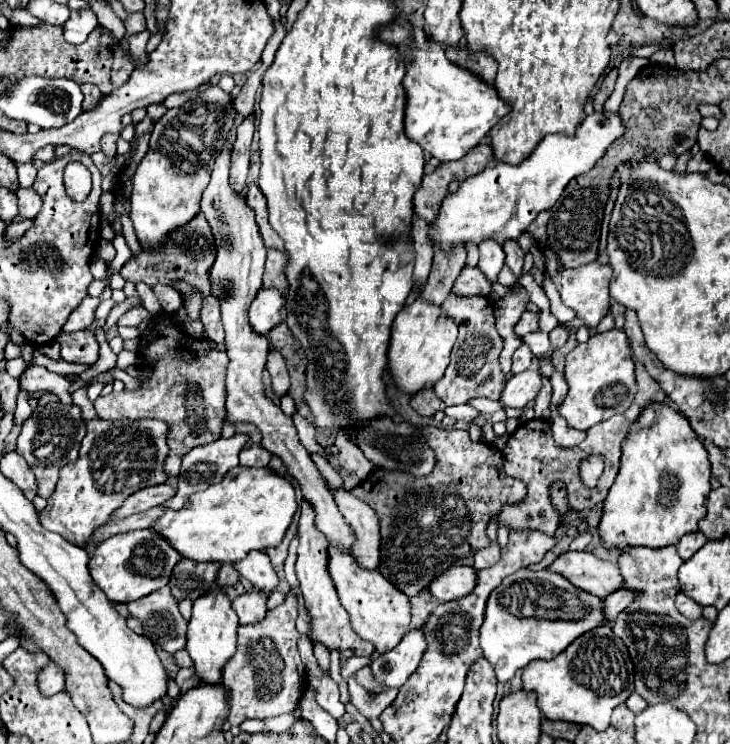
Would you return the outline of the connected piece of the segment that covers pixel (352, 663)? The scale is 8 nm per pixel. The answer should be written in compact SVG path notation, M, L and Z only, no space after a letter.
M351 657L347 663L343 663L341 665L341 675L343 675L343 679L349 679L351 675L355 675L361 667L365 667L365 665L371 665L371 657Z

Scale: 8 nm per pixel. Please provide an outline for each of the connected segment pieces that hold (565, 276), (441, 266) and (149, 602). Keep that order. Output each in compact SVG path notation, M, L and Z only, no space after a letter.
M597 261L561 273L561 301L571 307L589 329L605 317L609 307L609 281L611 265Z
M455 247L451 255L443 255L441 249L435 251L433 269L427 279L427 285L423 287L423 297L427 301L433 301L435 305L441 305L445 297L451 293L451 287L463 267L465 267L465 247Z
M161 587L161 591L153 591L127 607L133 617L143 621L145 637L149 637L155 645L161 645L171 655L185 647L187 621L181 617L169 587Z

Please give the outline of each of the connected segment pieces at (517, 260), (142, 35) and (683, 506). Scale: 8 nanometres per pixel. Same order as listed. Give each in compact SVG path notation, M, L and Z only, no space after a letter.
M517 241L511 243L503 243L503 251L505 251L505 263L511 267L511 271L519 277L521 269L523 269L523 257L525 253L521 251L521 247L517 245Z
M143 29L143 31L131 35L129 38L129 50L135 59L136 68L147 65L147 61L149 61L146 45L150 36L149 29Z
M651 403L643 409L623 441L623 457L619 475L609 489L607 499L603 501L603 515L599 521L599 537L603 547L607 549L623 549L623 547L669 547L677 545L679 539L687 533L699 531L699 521L707 513L705 501L711 491L711 467L707 459L707 451L703 441L691 429L687 417L671 409L669 405Z

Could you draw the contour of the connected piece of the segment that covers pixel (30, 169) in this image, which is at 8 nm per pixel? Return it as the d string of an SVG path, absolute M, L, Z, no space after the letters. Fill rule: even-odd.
M21 163L21 165L17 165L17 171L19 171L19 187L31 187L33 179L37 175L35 165L33 163Z

